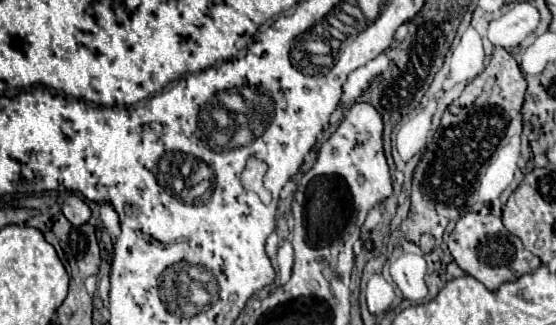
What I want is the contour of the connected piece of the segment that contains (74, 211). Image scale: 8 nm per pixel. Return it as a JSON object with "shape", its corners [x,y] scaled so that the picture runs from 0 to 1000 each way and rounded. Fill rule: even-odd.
{"shape":[[[126,597],[126,603],[115,615],[112,652],[115,652],[115,665],[126,677],[129,695],[147,695],[147,689],[155,689],[158,671],[162,671],[162,640],[158,640],[155,622],[151,622],[144,603],[137,603],[137,597]]]}

